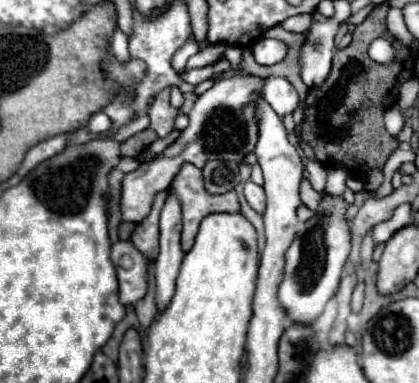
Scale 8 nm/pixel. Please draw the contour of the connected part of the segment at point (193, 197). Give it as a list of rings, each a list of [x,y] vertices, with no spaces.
[[[184,164],[180,168],[180,172],[170,184],[170,190],[176,192],[176,196],[182,202],[182,220],[184,220],[182,248],[184,252],[192,248],[194,236],[204,216],[212,212],[238,212],[240,210],[238,196],[234,190],[228,194],[218,194],[218,196],[208,194],[202,184],[200,168],[192,164]]]

